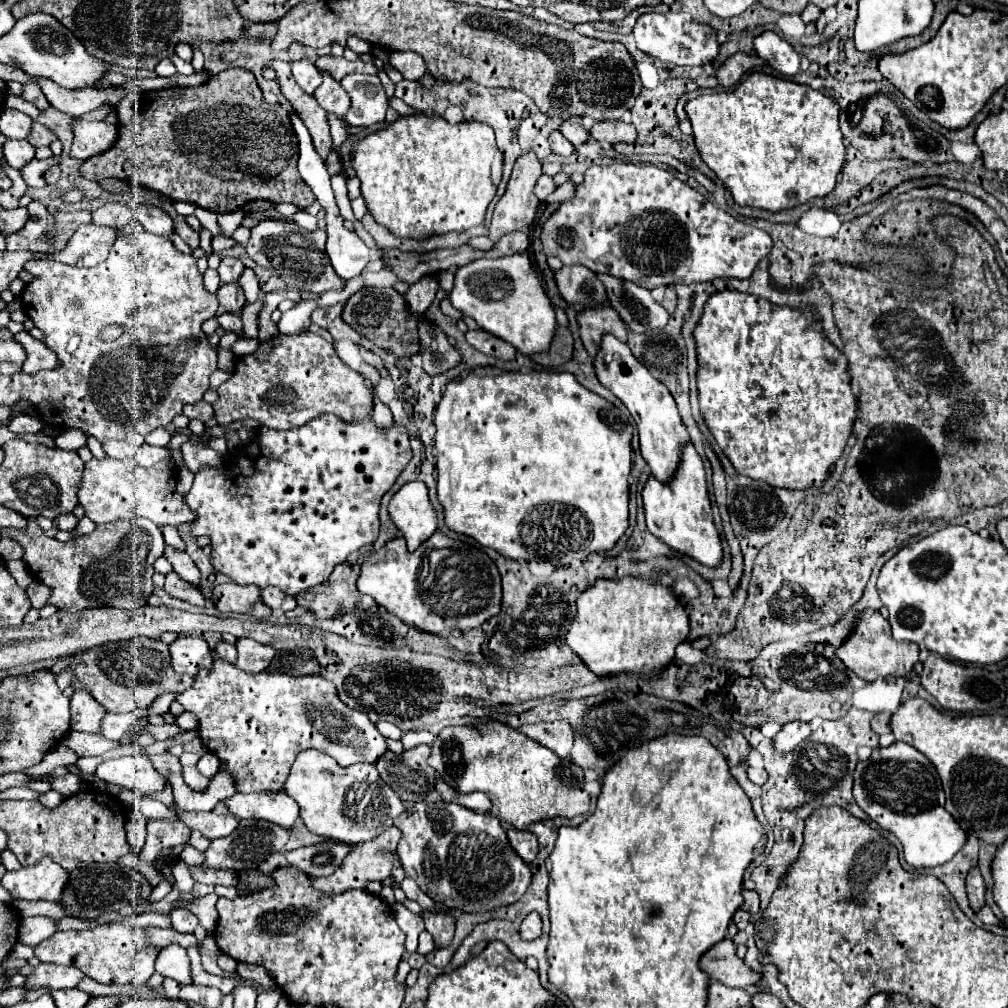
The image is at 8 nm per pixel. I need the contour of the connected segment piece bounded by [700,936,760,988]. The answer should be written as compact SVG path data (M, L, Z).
M728 936L700 958L700 968L712 980L730 988L746 988L750 984L758 984L760 980L760 972L750 970L744 960L738 958L736 946Z

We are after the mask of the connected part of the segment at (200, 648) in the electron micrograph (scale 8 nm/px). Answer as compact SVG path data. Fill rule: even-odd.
M180 636L170 644L172 666L180 674L196 676L202 668L210 668L214 660L214 652L206 644L204 638L196 636Z

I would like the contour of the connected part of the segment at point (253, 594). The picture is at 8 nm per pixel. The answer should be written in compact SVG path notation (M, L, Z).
M220 584L214 588L212 602L220 612L238 612L248 614L252 608L252 618L266 620L270 618L272 610L262 604L260 588L256 586L240 586L240 584Z

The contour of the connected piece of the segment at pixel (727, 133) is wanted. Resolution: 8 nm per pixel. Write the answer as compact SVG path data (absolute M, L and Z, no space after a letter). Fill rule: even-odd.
M752 72L732 92L690 100L686 112L702 160L732 192L736 204L780 212L834 190L846 146L838 128L838 104L822 92Z

